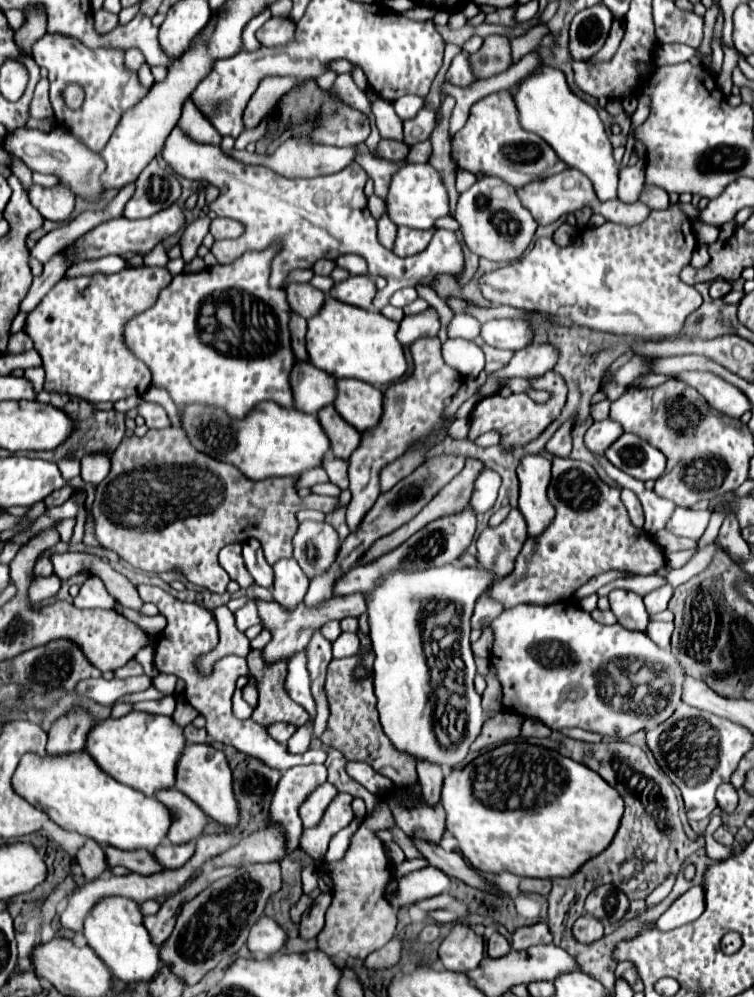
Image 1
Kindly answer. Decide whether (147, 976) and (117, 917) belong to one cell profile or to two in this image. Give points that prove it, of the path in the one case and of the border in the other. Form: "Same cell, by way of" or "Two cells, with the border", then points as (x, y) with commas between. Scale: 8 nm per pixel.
Same cell, by way of (124, 947)

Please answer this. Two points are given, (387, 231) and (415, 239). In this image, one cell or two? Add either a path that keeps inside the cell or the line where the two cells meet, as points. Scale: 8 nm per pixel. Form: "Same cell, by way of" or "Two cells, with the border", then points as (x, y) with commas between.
Two cells, with the border (392, 250), (398, 232), (398, 227)

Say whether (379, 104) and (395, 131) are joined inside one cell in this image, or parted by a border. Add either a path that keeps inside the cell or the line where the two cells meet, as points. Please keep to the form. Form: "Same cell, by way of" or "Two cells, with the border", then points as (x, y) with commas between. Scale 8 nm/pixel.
Same cell, by way of (389, 118)

